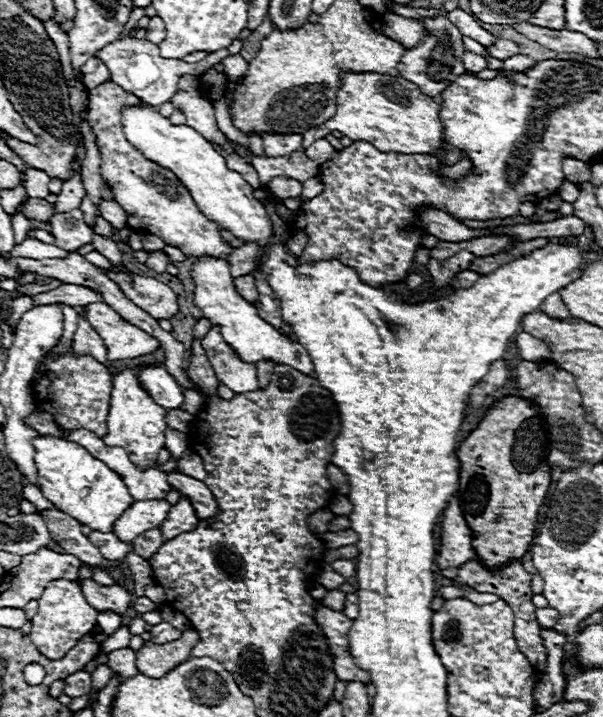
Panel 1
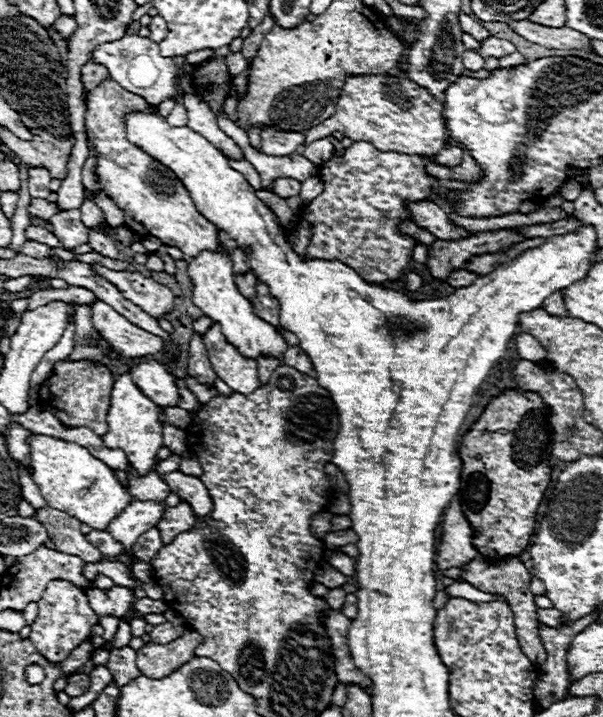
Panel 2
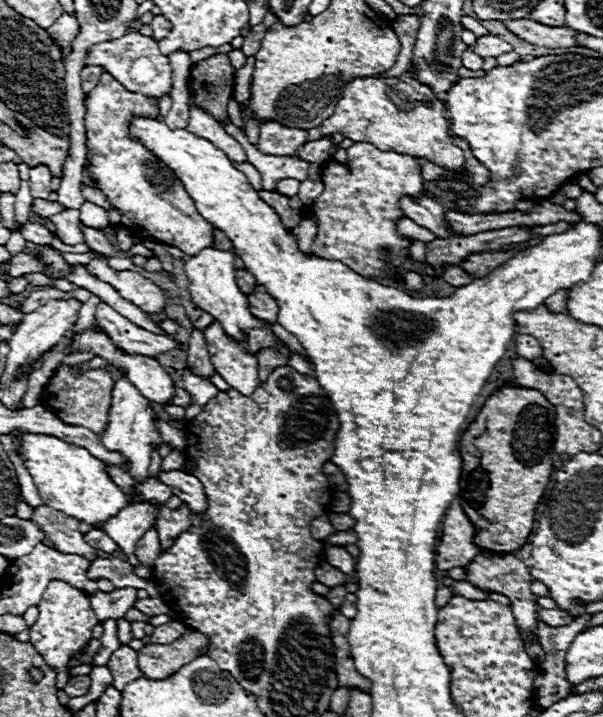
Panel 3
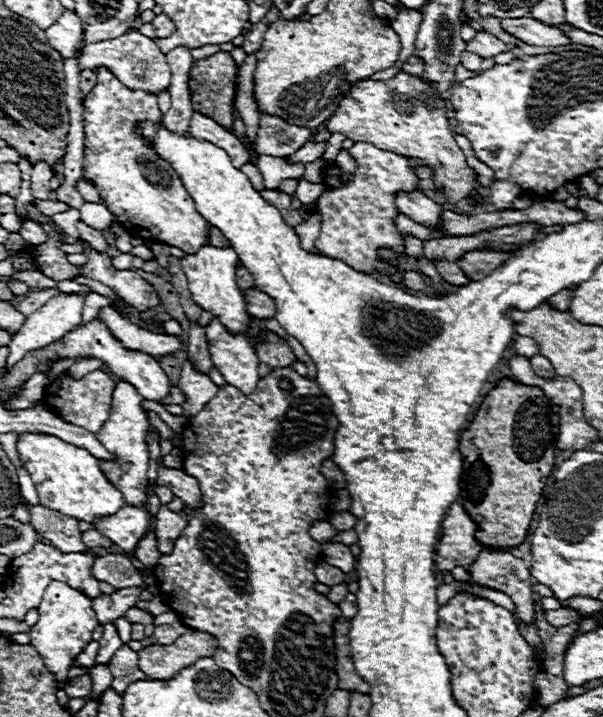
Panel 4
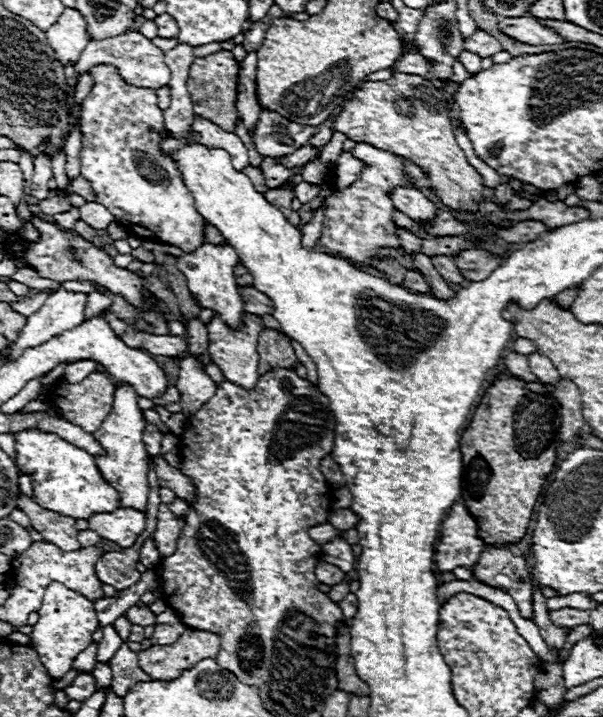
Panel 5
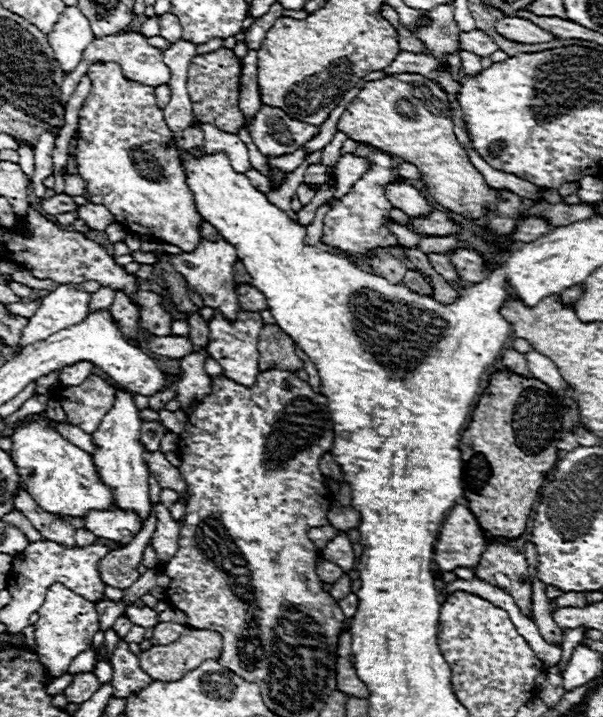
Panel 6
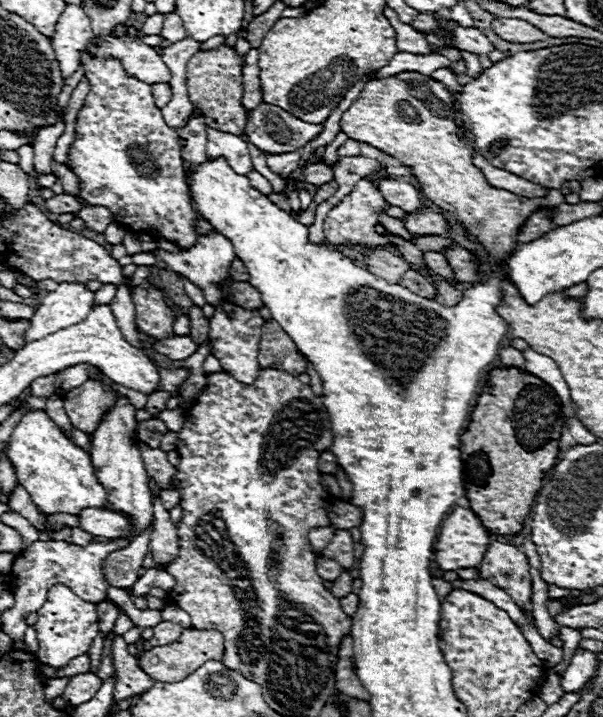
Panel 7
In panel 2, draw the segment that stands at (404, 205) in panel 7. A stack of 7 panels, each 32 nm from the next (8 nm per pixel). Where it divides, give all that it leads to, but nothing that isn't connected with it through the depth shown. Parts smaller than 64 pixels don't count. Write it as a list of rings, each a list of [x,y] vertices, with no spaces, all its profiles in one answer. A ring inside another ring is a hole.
[[[430,200],[408,202],[406,210],[418,226],[426,228],[440,240],[458,240],[458,238],[472,236],[468,232],[462,232],[462,228],[454,228],[454,224],[448,220],[448,214],[438,204],[430,202]]]

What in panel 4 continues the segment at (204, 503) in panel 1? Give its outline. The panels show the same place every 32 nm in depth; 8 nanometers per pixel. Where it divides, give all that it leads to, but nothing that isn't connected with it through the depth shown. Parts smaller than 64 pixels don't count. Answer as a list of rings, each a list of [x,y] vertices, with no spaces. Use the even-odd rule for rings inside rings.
[[[162,462],[158,466],[158,484],[168,486],[174,496],[182,498],[188,508],[196,508],[200,504],[200,486],[192,476],[186,476],[182,470],[176,468],[166,468]]]

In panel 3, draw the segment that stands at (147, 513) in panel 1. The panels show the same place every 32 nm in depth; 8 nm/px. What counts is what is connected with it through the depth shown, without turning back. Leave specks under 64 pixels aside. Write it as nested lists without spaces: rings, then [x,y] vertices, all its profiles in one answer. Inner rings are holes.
[[[150,502],[128,504],[126,508],[122,508],[122,512],[106,520],[106,524],[100,530],[106,532],[122,548],[130,564],[135,567],[141,563],[134,554],[134,546],[142,538],[142,534],[154,526],[156,516],[158,508],[152,508]]]

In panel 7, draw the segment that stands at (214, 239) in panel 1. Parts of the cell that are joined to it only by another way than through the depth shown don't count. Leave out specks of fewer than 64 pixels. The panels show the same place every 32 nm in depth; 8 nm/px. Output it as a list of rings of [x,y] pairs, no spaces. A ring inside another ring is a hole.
[[[88,50],[82,52],[80,60],[84,64],[84,76],[90,82],[90,92],[78,112],[76,138],[68,148],[68,164],[80,178],[78,196],[90,206],[106,206],[114,214],[116,222],[136,232],[158,232],[170,242],[182,248],[190,248],[198,236],[194,232],[194,220],[198,218],[198,214],[192,208],[192,196],[186,184],[178,134],[164,122],[160,108],[154,106],[152,88],[128,76],[120,60],[92,56],[88,54]]]

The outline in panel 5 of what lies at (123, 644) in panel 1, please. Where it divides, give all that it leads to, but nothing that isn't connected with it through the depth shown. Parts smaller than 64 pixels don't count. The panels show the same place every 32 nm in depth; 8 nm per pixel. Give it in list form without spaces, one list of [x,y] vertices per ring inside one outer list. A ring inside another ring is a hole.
[[[121,616],[113,624],[118,635],[122,638],[123,641],[128,639],[132,625],[133,624],[125,616]]]

